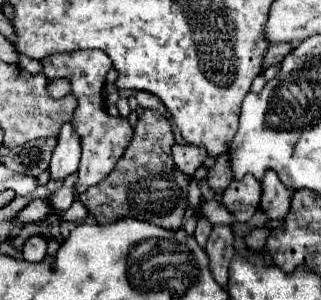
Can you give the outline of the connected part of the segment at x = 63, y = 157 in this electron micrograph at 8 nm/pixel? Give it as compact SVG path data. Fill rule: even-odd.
M64 122L58 134L56 148L52 152L52 162L50 162L52 180L64 180L68 174L74 174L78 170L80 150L82 150L80 138L76 136L72 124Z

